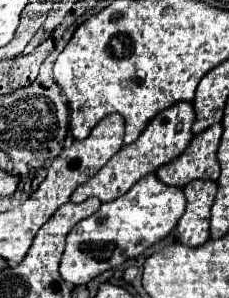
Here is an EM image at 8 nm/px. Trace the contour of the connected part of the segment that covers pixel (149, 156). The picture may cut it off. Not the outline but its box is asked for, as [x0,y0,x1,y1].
[71,103,195,203]

